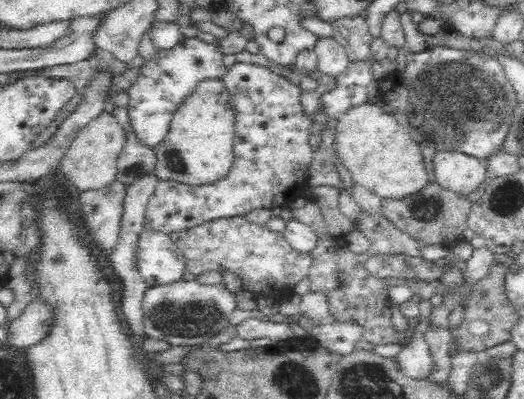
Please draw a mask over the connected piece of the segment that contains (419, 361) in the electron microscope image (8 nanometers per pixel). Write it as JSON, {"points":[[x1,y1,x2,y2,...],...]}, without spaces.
{"points":[[418,318,417,328,411,340,404,342,404,346,394,359,398,363,400,372,416,379,424,380,432,370,432,357,430,357,429,344,426,341,426,332,430,329,430,320]]}

